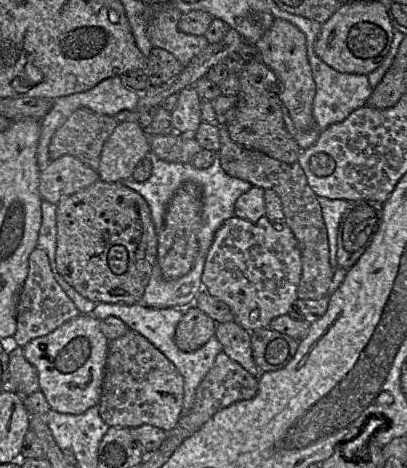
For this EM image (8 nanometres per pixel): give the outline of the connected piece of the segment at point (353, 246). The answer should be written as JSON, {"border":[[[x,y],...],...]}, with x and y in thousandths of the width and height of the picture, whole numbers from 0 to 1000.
{"border":[[[857,429],[828,500],[828,568],[857,577],[914,519],[939,466],[941,434]]]}

